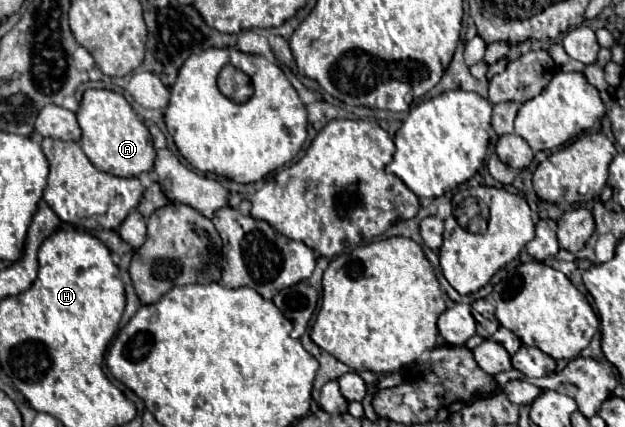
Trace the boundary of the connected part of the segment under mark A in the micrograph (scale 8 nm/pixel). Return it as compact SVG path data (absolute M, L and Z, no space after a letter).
M87 90L83 94L77 120L83 130L79 146L97 170L119 178L133 178L153 170L155 148L151 134L121 94L111 90Z

